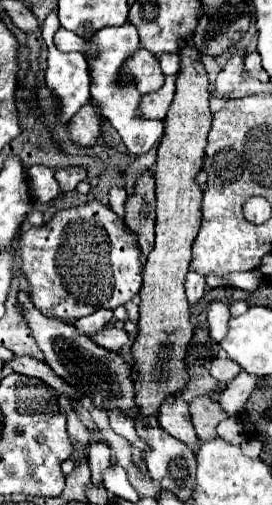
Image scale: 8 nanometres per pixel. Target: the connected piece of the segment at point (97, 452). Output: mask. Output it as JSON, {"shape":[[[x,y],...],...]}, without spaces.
{"shape":[[[91,443],[89,445],[89,465],[91,465],[91,473],[93,473],[93,481],[101,483],[101,473],[103,469],[107,469],[111,457],[111,449],[105,443]]]}

